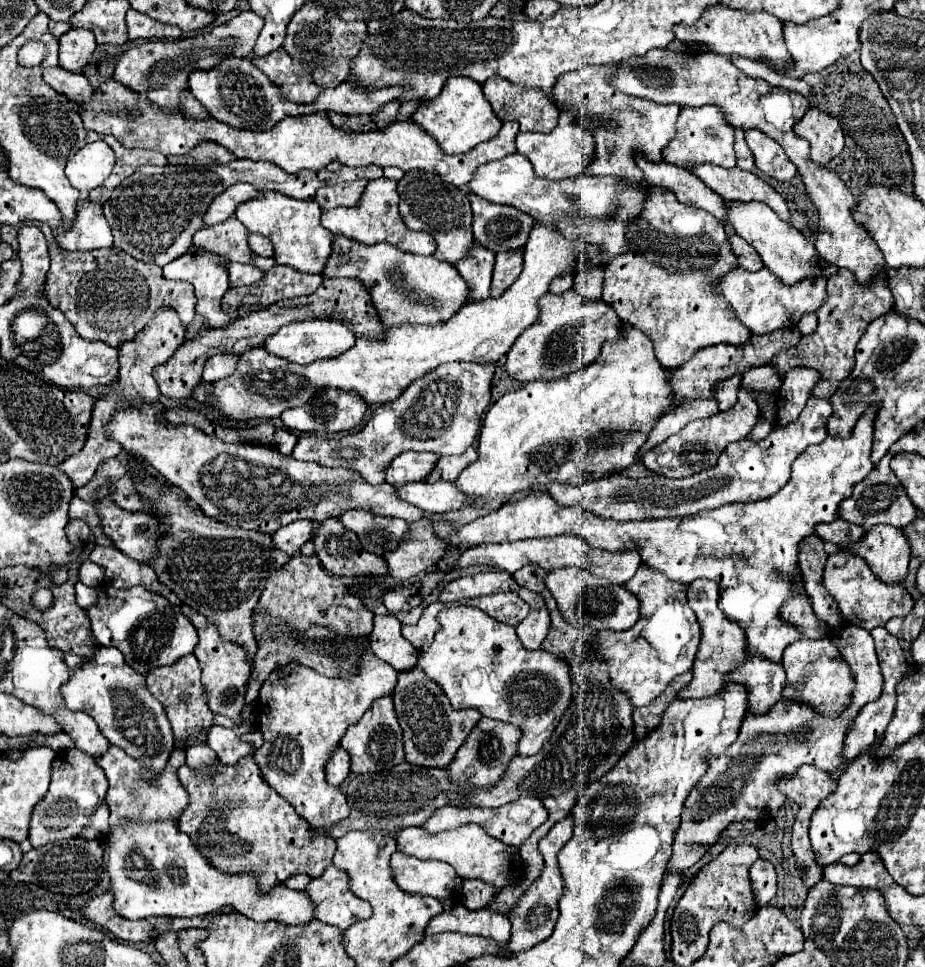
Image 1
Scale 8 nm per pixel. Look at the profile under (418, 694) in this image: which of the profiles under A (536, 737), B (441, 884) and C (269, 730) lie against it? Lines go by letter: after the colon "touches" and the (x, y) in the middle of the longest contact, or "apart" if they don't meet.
A: touches (446, 695)
B: apart
C: touches (395, 684)

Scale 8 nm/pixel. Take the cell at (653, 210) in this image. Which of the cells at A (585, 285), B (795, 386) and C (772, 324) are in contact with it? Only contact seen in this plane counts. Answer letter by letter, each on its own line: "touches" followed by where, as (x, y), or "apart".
A: touches (602, 282)
B: apart
C: touches (729, 302)

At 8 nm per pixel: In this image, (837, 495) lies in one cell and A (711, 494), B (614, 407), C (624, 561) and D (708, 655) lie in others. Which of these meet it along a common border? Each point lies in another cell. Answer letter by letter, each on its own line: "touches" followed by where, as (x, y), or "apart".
A: touches (741, 502)
B: touches (471, 520)
C: touches (557, 535)
D: touches (734, 621)

